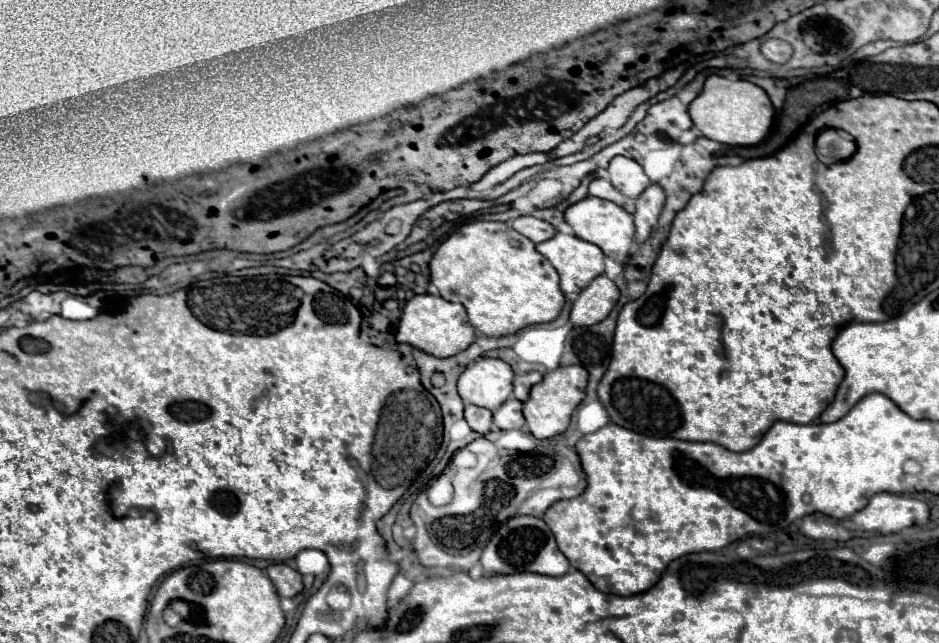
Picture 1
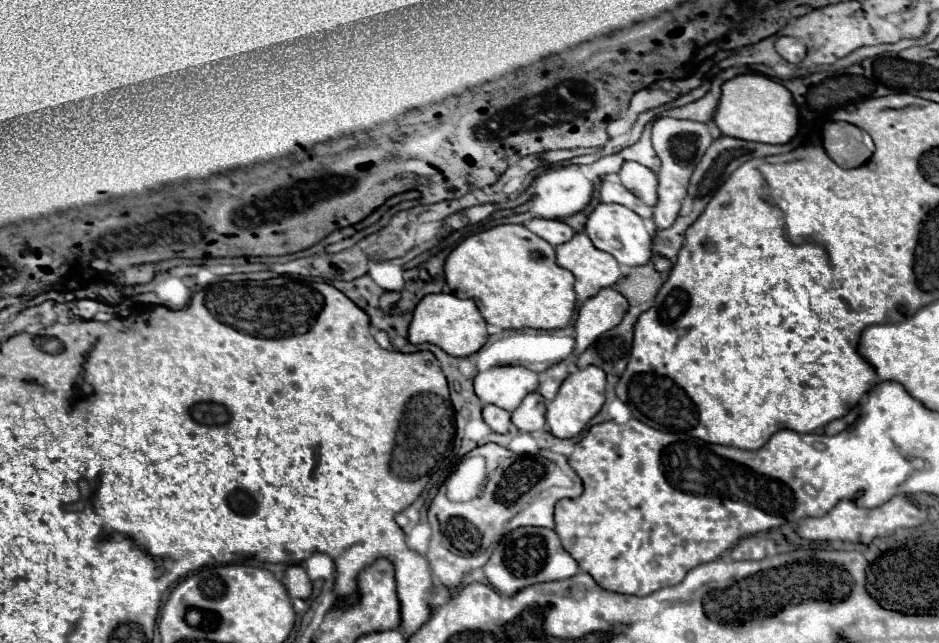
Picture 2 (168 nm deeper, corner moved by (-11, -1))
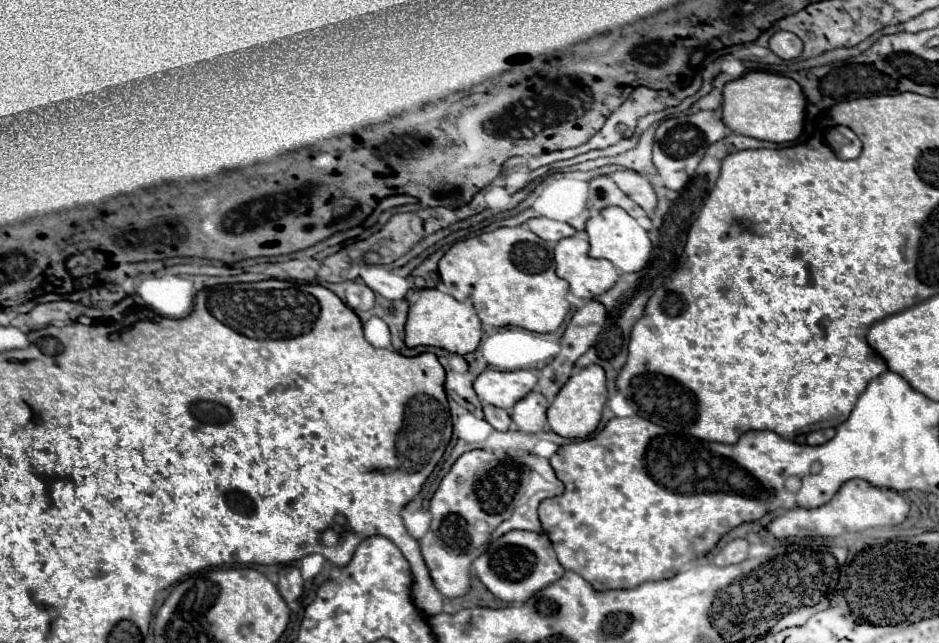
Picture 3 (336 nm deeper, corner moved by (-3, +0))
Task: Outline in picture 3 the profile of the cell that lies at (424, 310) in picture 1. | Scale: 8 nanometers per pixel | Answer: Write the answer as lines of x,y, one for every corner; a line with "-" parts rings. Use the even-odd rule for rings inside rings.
437,284
431,289
421,289
415,303
409,307
409,319
405,325
405,345
407,347
441,347
445,351
467,355
473,353
481,341
483,329
481,321
469,301
457,301
447,293
447,287

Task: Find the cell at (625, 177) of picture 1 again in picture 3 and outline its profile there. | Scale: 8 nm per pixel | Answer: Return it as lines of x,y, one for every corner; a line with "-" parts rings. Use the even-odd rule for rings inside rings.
617,171
611,175
611,179
617,183
617,187
631,197
639,207
643,207
647,211
647,215
651,215
657,207
657,195
655,189
651,187
651,183
639,175
637,171

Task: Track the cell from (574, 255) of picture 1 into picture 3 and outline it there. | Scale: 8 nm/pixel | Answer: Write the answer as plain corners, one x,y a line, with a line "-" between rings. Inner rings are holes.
561,239
555,245
557,275
569,283
573,295
581,299
595,299
615,285
619,271
607,259
591,259
587,253
587,239

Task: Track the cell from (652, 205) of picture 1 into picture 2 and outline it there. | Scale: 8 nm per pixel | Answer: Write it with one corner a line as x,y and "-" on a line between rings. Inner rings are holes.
657,118
653,122
653,148
661,158
659,188
657,188
659,202
653,206
653,222
657,230
673,226
687,192
689,176
711,142
713,138
707,132
707,124
697,124
691,120
675,120
675,118

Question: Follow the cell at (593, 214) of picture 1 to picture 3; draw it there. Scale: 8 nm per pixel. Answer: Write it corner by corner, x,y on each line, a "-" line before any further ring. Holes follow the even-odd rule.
607,207
607,209
593,213
591,219
587,221
585,231
589,235
589,243
591,243
589,255
593,259
607,259
623,273
635,273
647,265
651,249
653,249
651,239
647,235
647,231
621,207

